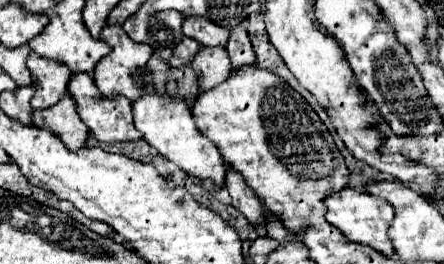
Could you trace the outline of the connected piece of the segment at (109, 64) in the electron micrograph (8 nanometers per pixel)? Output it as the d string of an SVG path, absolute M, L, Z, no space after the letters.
M104 26L104 30L100 32L100 38L112 48L110 54L98 62L98 66L94 68L94 76L92 76L98 90L104 96L108 96L108 98L126 96L130 100L136 100L144 94L156 92L154 84L152 84L152 72L146 68L146 62L152 56L150 46L130 40L128 34L122 30L122 26Z

